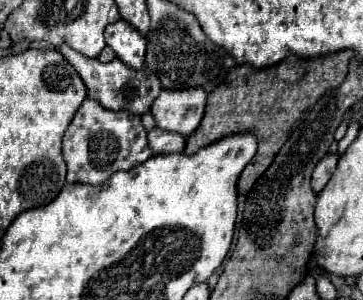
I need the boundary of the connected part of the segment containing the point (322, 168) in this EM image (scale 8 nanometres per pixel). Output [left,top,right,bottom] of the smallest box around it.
[311,154,339,192]

